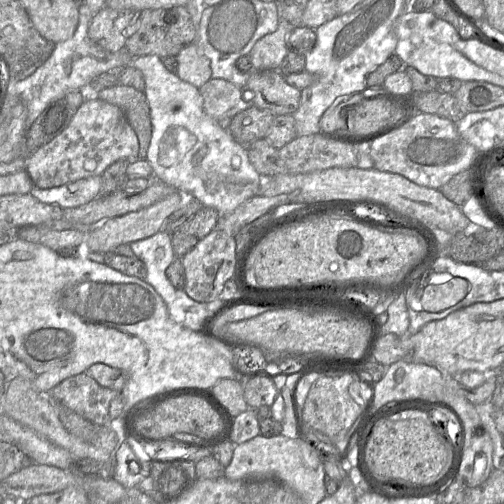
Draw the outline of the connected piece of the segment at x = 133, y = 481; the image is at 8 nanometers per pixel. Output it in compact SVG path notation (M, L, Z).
M125 441L116 450L116 464L111 477L125 488L135 488L150 475L152 461L144 461L136 455L130 444Z

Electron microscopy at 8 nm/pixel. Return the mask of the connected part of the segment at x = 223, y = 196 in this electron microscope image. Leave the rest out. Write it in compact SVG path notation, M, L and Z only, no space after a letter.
M156 55L135 57L129 66L140 70L145 80L152 122L152 137L146 154L154 178L173 186L186 197L198 199L203 206L216 209L220 215L233 212L240 204L258 194L260 174L249 160L246 146L237 142L229 131L204 110L199 88L180 79L164 66Z

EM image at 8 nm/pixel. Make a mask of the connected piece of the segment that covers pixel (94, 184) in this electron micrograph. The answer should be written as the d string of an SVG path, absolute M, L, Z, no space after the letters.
M94 175L48 189L33 186L30 193L43 203L56 204L65 209L81 206L95 199L100 196L101 188L102 175Z

